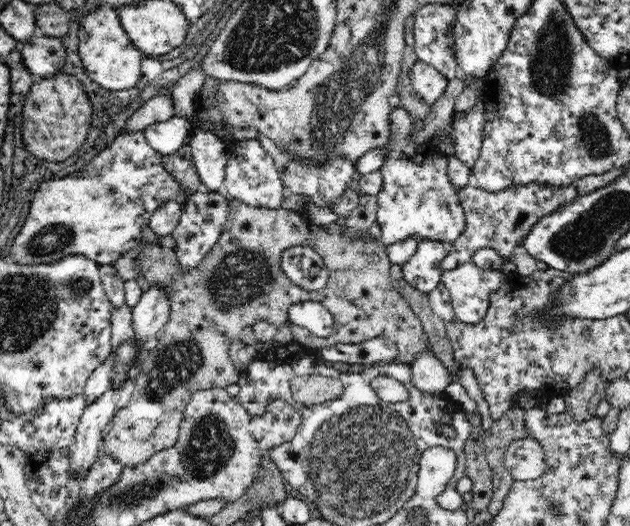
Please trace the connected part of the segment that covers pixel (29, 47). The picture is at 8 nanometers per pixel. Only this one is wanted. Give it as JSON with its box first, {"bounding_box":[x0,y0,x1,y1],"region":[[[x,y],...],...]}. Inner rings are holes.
{"bounding_box":[18,34,66,78],"region":[[[35,34],[18,49],[26,68],[36,78],[61,73],[66,63],[66,48],[59,38]]]}

